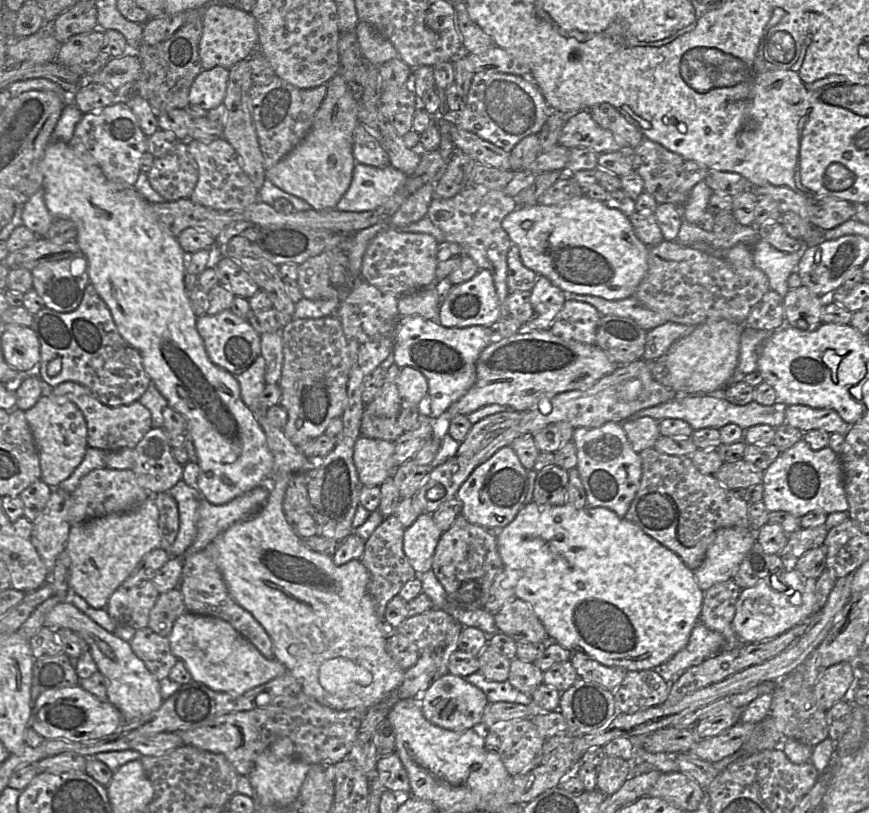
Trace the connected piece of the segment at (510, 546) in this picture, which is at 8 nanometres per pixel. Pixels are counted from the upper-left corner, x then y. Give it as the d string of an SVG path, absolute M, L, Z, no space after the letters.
M532 501L524 504L514 520L497 532L496 538L504 571L513 571L516 574L516 598L524 600L531 606L545 627L550 641L560 644L572 653L583 652L603 665L620 667L626 671L654 669L688 644L694 626L700 621L704 591L699 587L694 571L687 567L676 553L647 535L638 525L625 517L619 517L606 507L576 508L568 502L553 506Z

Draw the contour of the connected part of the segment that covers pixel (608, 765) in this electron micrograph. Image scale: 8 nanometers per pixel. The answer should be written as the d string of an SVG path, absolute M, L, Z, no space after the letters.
M606 755L596 769L597 789L609 797L632 775L632 761Z

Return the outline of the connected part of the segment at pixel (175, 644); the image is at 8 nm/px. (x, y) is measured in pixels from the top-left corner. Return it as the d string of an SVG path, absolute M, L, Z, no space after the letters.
M186 611L176 619L168 639L172 653L183 661L192 680L216 692L241 695L287 672L282 663L266 659L250 641L220 618Z

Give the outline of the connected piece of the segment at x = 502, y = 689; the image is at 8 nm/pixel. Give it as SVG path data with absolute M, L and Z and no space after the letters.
M478 671L463 678L482 690L486 695L488 703L510 702L523 705L530 705L533 703L531 696L513 687L508 680L503 682L492 681Z

